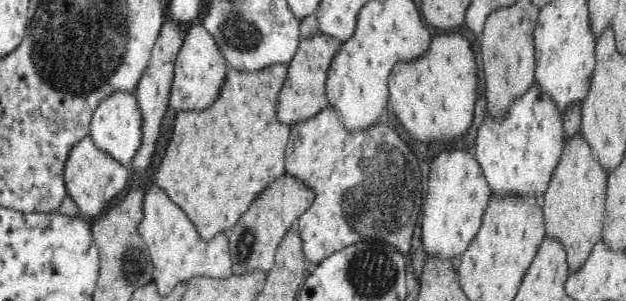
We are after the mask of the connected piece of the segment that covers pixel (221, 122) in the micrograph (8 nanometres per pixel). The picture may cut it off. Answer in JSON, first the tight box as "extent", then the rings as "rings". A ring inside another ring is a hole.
{"extent":[156,64,291,241],"rings":[[[284,64],[254,72],[228,67],[220,95],[210,107],[177,111],[172,138],[156,173],[156,184],[180,209],[186,211],[204,241],[210,241],[216,233],[227,233],[232,229],[252,205],[256,195],[285,173],[285,151],[291,126],[278,121],[277,103],[287,71]]]}

